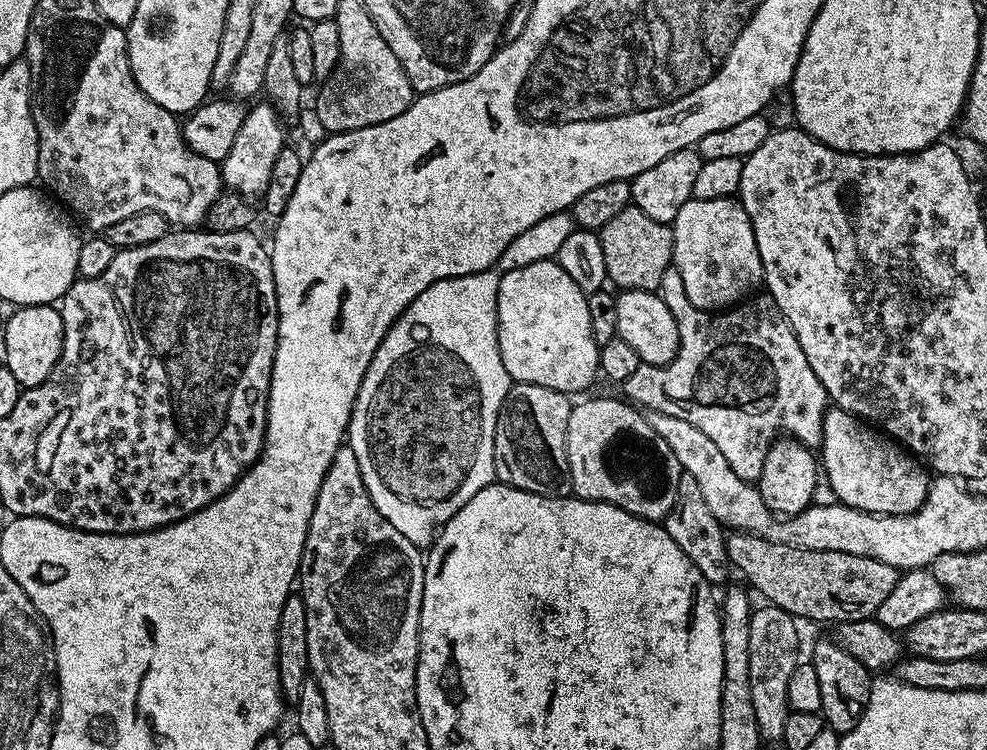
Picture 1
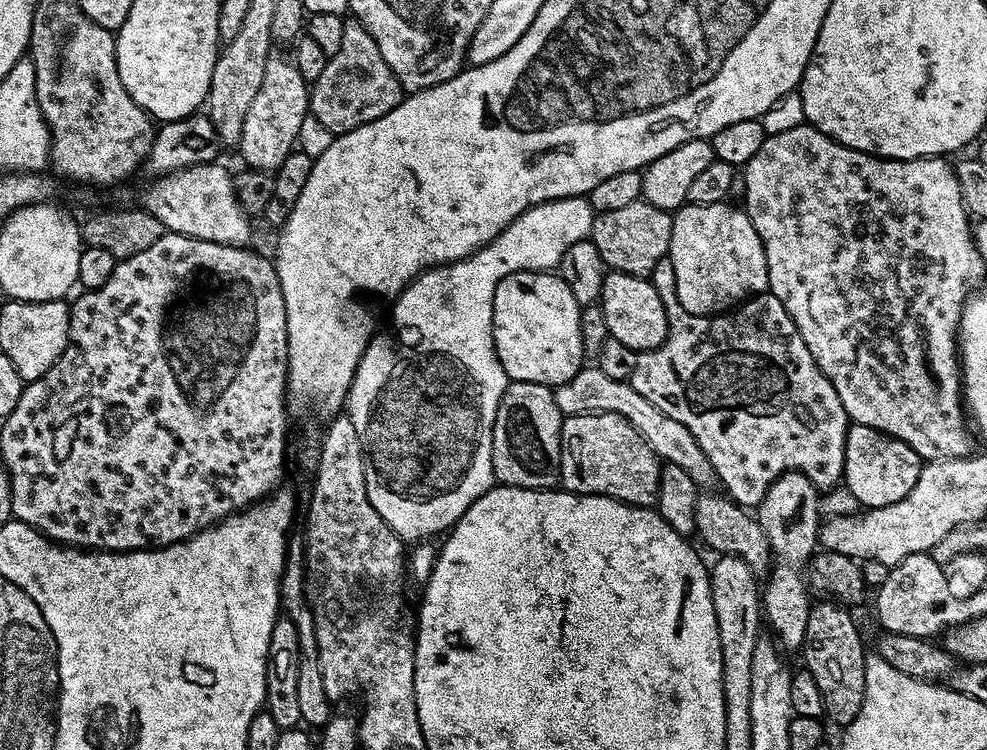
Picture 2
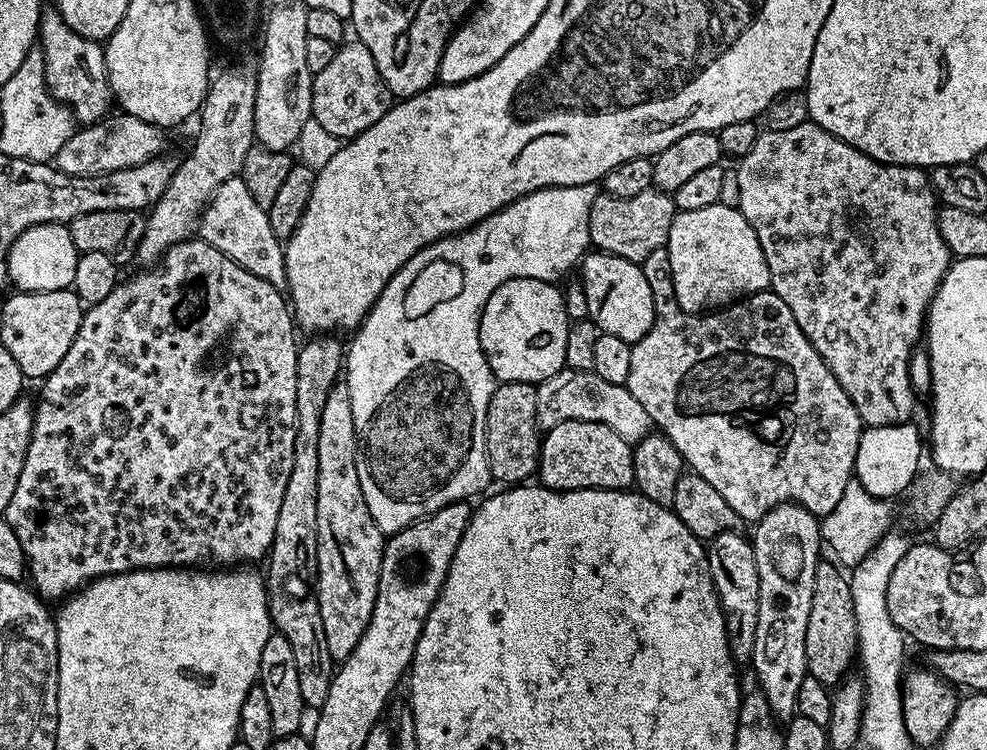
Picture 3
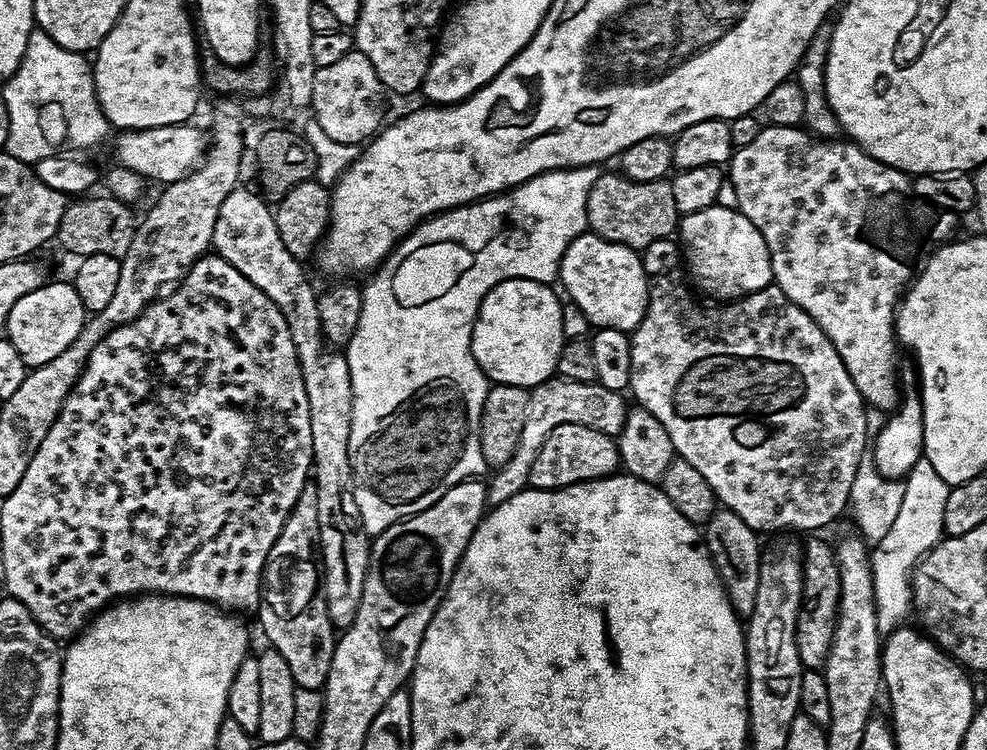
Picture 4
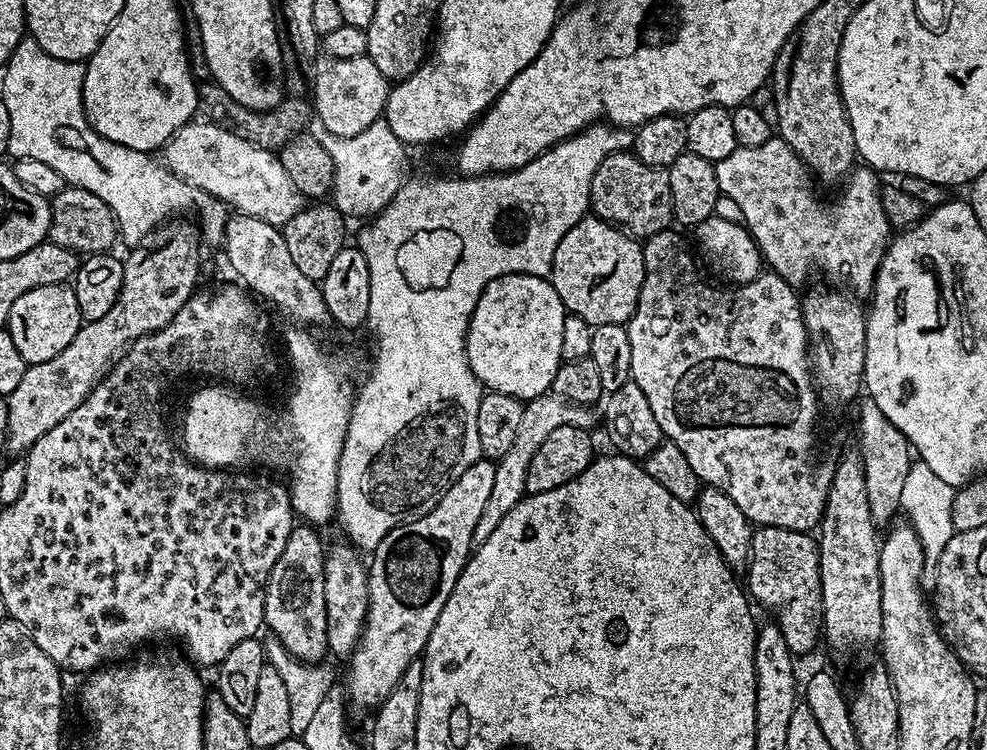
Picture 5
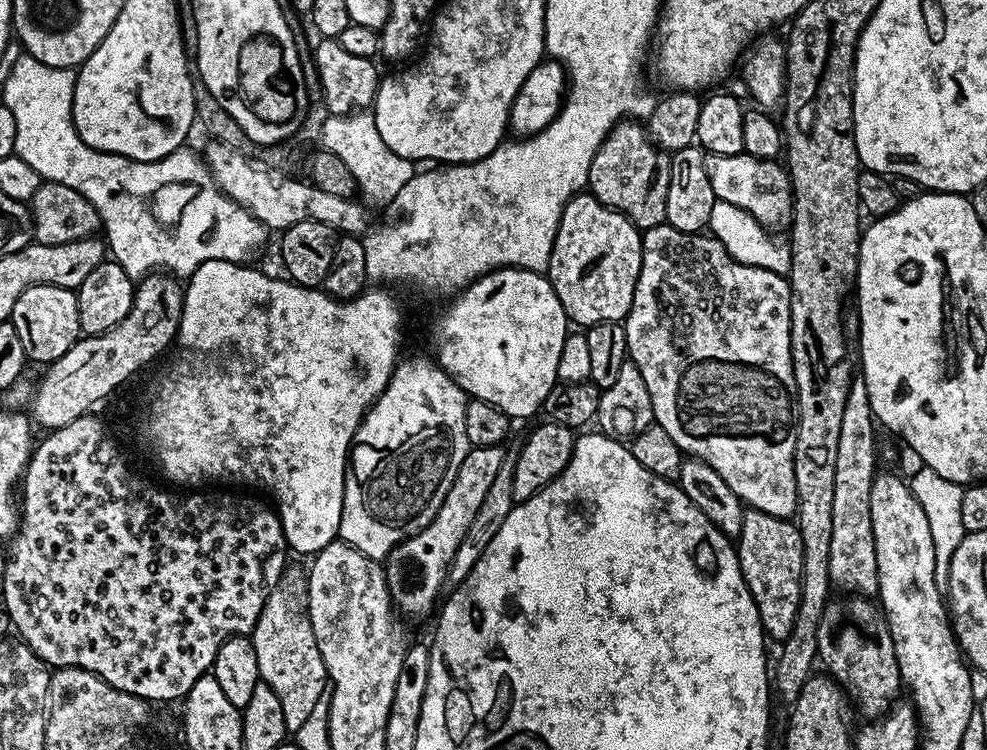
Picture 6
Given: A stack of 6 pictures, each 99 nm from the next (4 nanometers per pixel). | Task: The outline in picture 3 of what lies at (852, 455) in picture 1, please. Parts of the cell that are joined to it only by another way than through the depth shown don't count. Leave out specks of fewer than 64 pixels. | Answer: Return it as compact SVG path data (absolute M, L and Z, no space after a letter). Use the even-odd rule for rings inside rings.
M905 422L877 428L868 426L861 431L854 479L860 482L870 495L891 501L892 496L898 495L899 492L907 493L913 487L921 471L920 432L914 425L915 423Z

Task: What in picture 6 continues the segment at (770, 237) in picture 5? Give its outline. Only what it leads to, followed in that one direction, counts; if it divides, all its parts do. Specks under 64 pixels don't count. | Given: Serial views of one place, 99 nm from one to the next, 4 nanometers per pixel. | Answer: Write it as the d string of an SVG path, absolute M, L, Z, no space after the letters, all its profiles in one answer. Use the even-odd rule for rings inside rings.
M738 152L734 156L723 154L705 155L706 175L710 177L710 186L714 186L717 200L730 202L738 210L746 210L769 230L777 230L792 219L792 182L788 179L788 169L776 160L754 158L747 152Z

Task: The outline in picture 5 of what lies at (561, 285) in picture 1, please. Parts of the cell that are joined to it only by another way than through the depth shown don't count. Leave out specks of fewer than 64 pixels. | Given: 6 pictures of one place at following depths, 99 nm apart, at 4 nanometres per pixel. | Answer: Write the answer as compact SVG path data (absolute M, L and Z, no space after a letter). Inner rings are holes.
M525 272L494 278L494 282L482 290L478 306L474 306L474 314L468 323L466 354L470 370L490 392L510 394L525 402L545 395L551 389L554 374L562 362L562 322L565 315L564 303L562 298L558 298L551 279Z

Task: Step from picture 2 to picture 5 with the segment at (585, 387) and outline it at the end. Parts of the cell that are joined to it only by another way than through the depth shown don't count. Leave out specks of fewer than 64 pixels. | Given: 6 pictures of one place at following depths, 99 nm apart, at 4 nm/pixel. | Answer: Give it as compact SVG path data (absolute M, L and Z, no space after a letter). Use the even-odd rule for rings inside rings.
M545 394L527 401L522 410L522 423L518 425L518 431L514 437L514 442L510 446L510 451L502 454L502 458L495 461L496 469L494 470L494 487L490 489L490 495L486 501L486 506L482 506L482 514L478 518L478 526L474 526L473 545L479 546L482 542L486 542L486 538L490 538L490 534L494 534L494 529L502 522L502 518L506 518L506 514L510 514L510 510L514 510L514 506L518 506L518 502L524 499L526 495L526 470L530 466L530 458L534 458L534 454L538 451L538 446L542 446L542 442L546 442L546 434L551 434L553 430L558 430L558 426L578 426L585 430L592 430L596 420L598 424L598 416L596 416L591 407L583 404L574 404L567 399L551 394Z

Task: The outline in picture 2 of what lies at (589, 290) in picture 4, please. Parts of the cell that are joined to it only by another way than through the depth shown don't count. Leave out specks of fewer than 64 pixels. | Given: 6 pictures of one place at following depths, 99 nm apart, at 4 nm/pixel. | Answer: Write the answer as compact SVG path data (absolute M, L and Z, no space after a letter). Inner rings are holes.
M609 271L602 282L602 294L598 303L602 314L606 314L608 335L618 338L618 342L630 346L637 354L657 348L666 338L668 315L651 279Z

